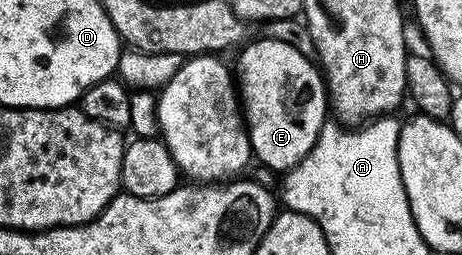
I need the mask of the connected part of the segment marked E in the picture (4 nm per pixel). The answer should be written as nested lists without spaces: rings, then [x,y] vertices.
[[[251,39],[237,53],[236,88],[240,93],[240,108],[257,163],[275,170],[289,170],[310,153],[322,125],[327,123],[326,81],[307,53],[296,50],[288,42],[261,39]]]

